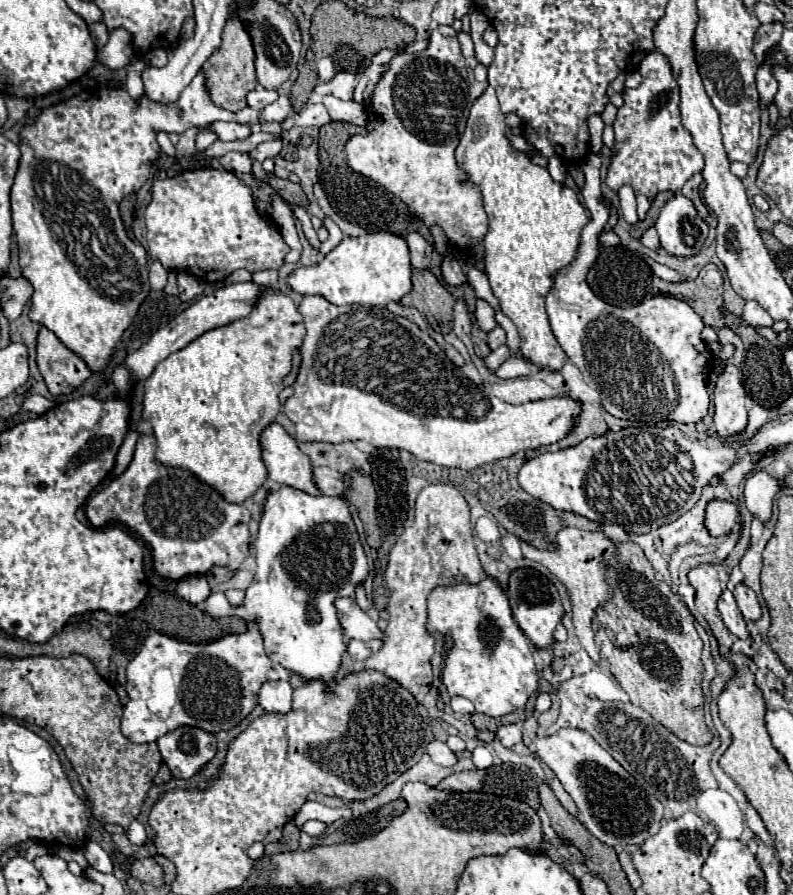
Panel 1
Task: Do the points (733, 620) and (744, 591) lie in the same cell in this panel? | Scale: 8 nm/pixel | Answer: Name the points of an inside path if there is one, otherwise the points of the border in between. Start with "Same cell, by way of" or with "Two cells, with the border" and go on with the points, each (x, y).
Two cells, with the border (732, 589), (739, 610), (741, 610), (743, 618), (748, 623)

